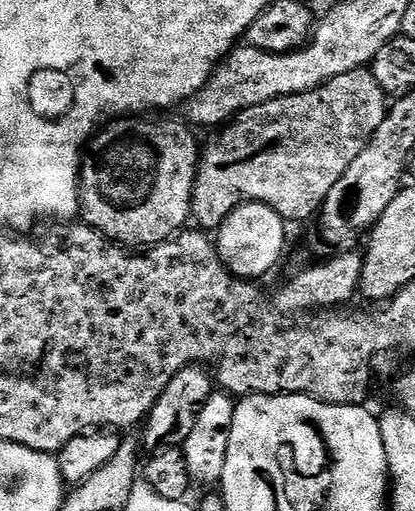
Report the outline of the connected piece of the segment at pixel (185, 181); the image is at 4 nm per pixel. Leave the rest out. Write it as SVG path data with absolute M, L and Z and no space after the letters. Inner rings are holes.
M125 117L111 120L106 126L103 126L98 133L91 138L87 145L83 158L82 166L79 169L79 214L83 224L90 228L97 229L107 240L118 245L123 245L128 249L147 249L160 242L166 241L174 234L181 232L189 222L191 191L194 189L195 175L198 170L200 160L200 148L193 135L194 132L185 122L178 121L146 121L150 119L141 119L138 117Z

